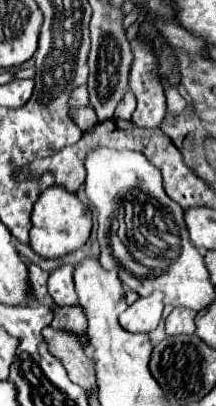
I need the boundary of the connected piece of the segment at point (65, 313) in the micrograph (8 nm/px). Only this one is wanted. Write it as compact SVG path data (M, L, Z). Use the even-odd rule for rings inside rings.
M74 305L74 307L56 307L52 327L76 335L82 343L84 343L84 339L88 339L86 337L86 327L88 327L86 317L84 317L84 313L78 305Z

